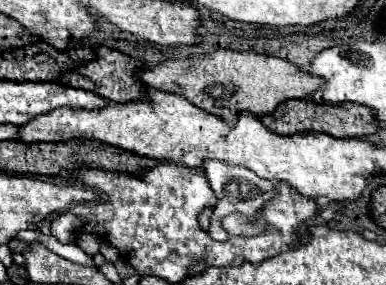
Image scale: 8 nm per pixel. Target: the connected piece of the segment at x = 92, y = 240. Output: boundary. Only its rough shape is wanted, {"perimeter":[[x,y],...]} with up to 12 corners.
{"perimeter":[[92,233],[76,239],[76,245],[88,255],[100,251],[102,239]]}

